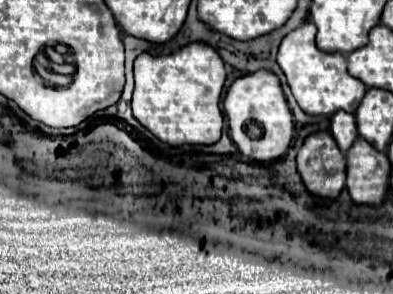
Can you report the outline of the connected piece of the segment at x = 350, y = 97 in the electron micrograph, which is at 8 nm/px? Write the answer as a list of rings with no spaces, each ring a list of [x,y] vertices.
[[[304,21],[300,27],[290,31],[278,51],[278,65],[284,71],[292,95],[296,97],[298,105],[308,115],[334,115],[336,111],[354,113],[362,95],[366,93],[366,85],[352,77],[346,71],[346,57],[342,53],[326,53],[320,51],[314,43],[316,27],[312,21]]]

